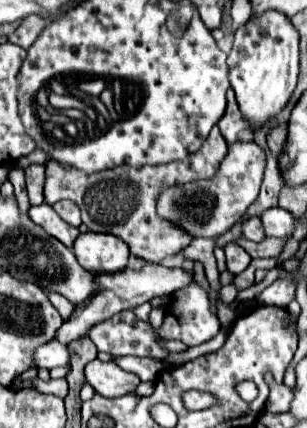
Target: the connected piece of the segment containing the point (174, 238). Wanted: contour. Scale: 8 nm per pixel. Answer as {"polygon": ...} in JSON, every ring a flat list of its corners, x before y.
{"polygon":[[215,126,201,146,199,152,191,154,185,160,161,164,161,166,143,166,143,168,131,168,131,166,119,166,113,170,103,170,95,174,85,174,75,168,61,168,55,160,49,160,45,164,47,178,45,178,45,204,55,204,63,198,73,200,83,214,83,224,91,232,107,232,117,238,121,238,133,256,143,258,147,262,159,264,165,256,179,254,181,248,185,248,191,242,191,236,185,230,179,230,177,226,169,224,167,220,161,220,155,214,155,198,165,186,193,182,193,180,205,180,211,178,223,156,227,154,227,142,223,140,219,128]]}

